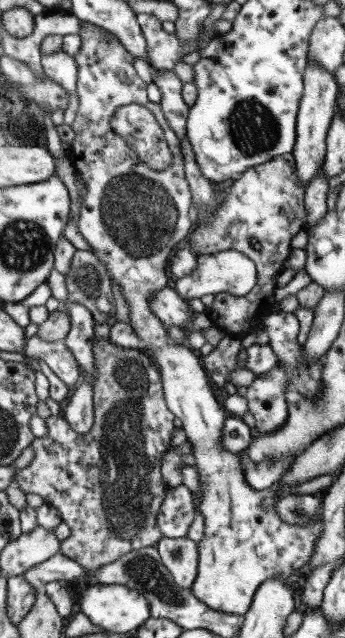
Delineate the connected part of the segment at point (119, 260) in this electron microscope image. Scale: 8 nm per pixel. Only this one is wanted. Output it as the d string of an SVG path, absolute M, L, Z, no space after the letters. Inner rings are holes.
M83 21L79 22L79 26L81 26L79 29L81 44L78 53L73 57L77 66L75 90L78 107L70 124L74 137L67 155L71 167L84 182L86 190L79 205L77 230L81 234L81 238L87 242L87 246L92 248L92 253L102 262L108 276L112 278L111 280L120 286L121 294L128 305L129 325L136 335L145 341L146 348L142 352L145 352L158 368L166 407L175 418L181 420L180 428L190 443L190 454L194 458L192 466L195 467L199 479L199 498L196 498L196 510L203 517L203 538L196 544L197 572L196 578L190 586L191 592L207 608L225 614L242 615L247 612L252 596L261 583L271 577L286 579L291 573L295 575L297 569L311 560L315 540L319 540L319 536L323 532L323 520L315 519L313 523L299 527L284 524L277 518L273 508L280 497L276 489L272 487L257 492L257 490L253 491L253 488L249 488L243 476L240 458L236 453L222 447L223 421L228 414L213 395L217 389L212 385L207 373L203 371L197 353L186 345L172 342L164 329L165 325L161 325L160 320L151 314L149 298L155 292L159 292L161 288L172 284L172 279L167 272L168 260L174 250L184 244L193 228L193 221L189 218L191 191L184 177L184 162L179 152L180 146L178 138L165 120L160 106L147 99L147 85L137 76L132 66L135 59L121 47L120 42L110 33L95 27L95 25L83 23ZM131 103L147 108L163 131L169 154L172 156L171 165L165 167L163 171L153 171L147 168L127 147L127 142L111 132L109 126L111 114L118 106ZM264 501L269 504L263 506Z

